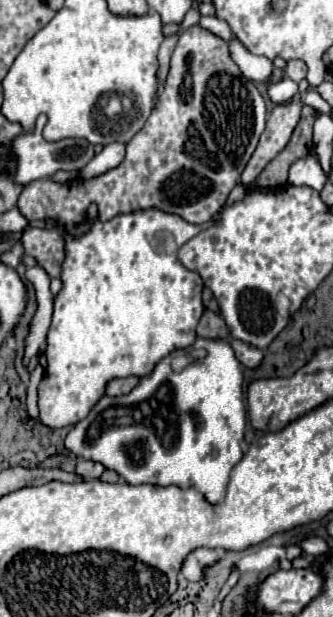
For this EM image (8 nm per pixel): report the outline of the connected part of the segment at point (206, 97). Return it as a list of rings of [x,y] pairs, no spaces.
[[[191,26],[179,36],[163,92],[159,94],[145,126],[129,140],[123,162],[91,180],[63,184],[51,182],[47,178],[35,180],[25,186],[17,206],[27,212],[28,220],[43,220],[53,216],[59,218],[71,232],[85,232],[91,226],[91,222],[85,218],[85,210],[93,202],[99,206],[101,220],[111,220],[111,216],[123,212],[159,208],[163,212],[177,214],[191,224],[205,224],[223,208],[229,192],[239,184],[241,168],[249,162],[259,136],[265,130],[265,114],[265,102],[259,90],[231,60],[229,44],[201,26]]]

